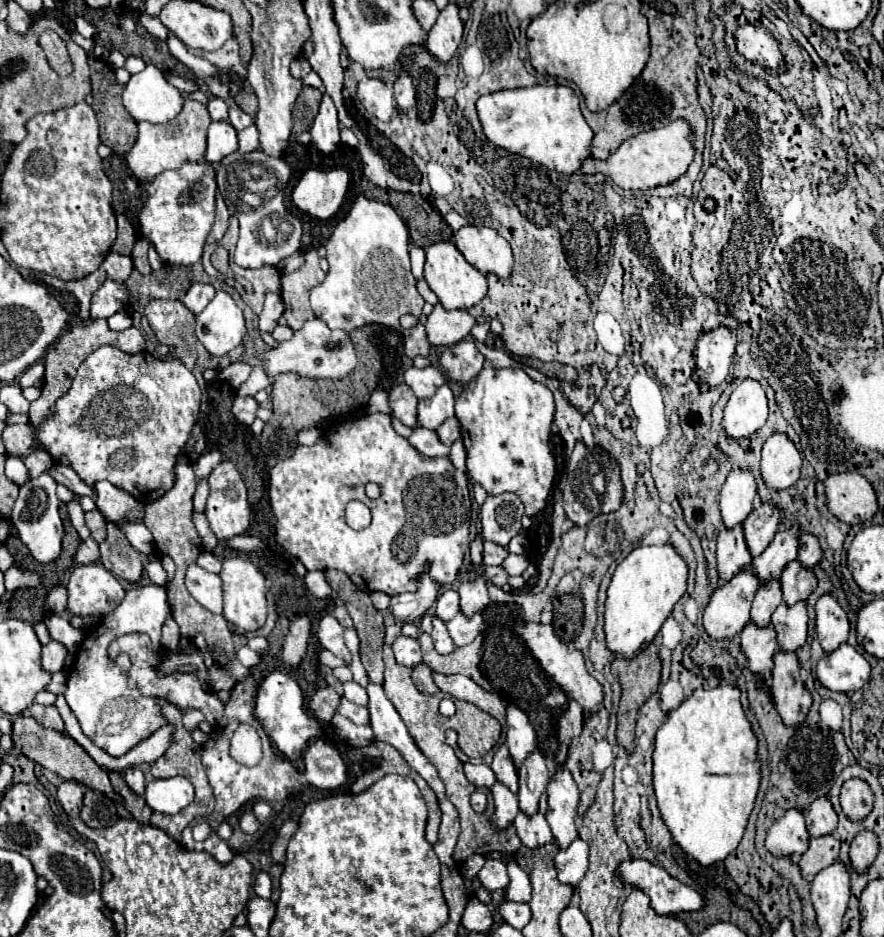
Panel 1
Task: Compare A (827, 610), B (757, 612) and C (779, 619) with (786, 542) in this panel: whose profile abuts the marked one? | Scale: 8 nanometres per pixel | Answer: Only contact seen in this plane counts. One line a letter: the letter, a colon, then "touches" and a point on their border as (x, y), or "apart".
A: apart
B: touches (770, 581)
C: apart

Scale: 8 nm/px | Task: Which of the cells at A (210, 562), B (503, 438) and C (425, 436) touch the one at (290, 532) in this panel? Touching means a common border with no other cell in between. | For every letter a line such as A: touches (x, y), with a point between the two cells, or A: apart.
A: apart
B: touches (467, 477)
C: touches (424, 454)

